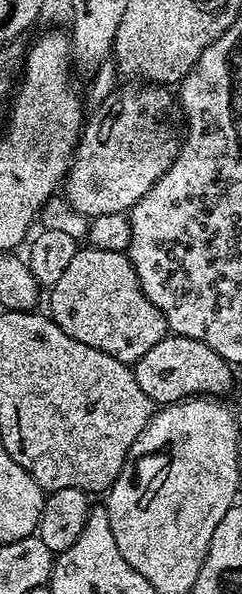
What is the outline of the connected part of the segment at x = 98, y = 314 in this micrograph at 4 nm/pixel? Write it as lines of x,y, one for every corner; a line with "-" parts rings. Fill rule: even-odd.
83,246
76,253
76,257
72,257
68,269
64,269
60,281
56,281
53,287
49,288
48,295
50,295
48,314
55,325
64,329
64,333
68,333
68,337
92,349
100,349
100,353
108,353
108,357
116,357
116,361
127,365
138,363
140,357
148,353
148,349
160,345
160,341
168,334
164,313
160,313
160,309
156,309
152,301
148,301
144,289
140,289
136,269
126,251

